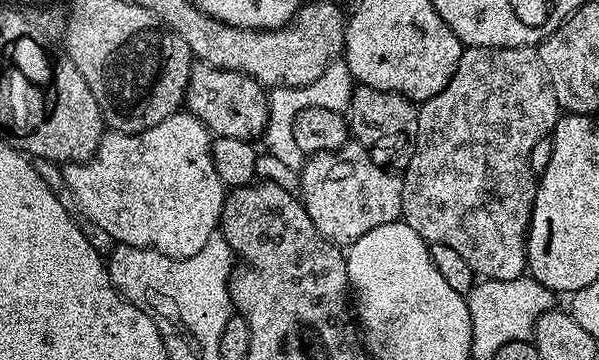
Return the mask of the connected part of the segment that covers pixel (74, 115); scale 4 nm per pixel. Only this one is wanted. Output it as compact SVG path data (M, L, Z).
M66 53L59 59L59 75L53 75L53 83L39 83L45 91L47 103L43 103L43 113L51 123L37 123L33 129L33 135L23 137L19 141L19 133L25 133L23 129L17 131L17 150L31 159L40 161L53 161L56 163L70 163L72 161L87 161L97 151L101 143L105 126L101 107L97 107L97 99L93 99L93 91L89 91L89 83L81 79L81 71L69 59Z

